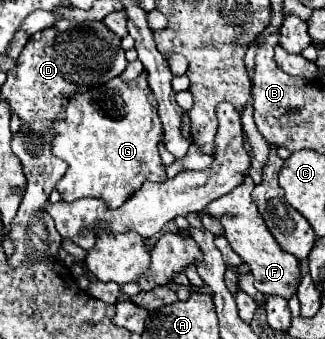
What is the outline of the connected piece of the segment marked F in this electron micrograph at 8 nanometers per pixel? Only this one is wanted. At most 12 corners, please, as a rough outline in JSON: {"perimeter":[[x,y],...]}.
{"perimeter":[[254,180],[208,204],[258,292],[290,298],[298,258],[278,248],[250,194]]}

